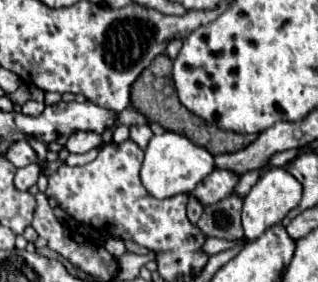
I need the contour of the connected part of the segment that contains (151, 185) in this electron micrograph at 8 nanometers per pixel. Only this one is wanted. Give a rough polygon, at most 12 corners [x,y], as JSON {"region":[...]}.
{"region":[[156,131],[142,185],[158,199],[192,193],[214,171],[204,147]]}

